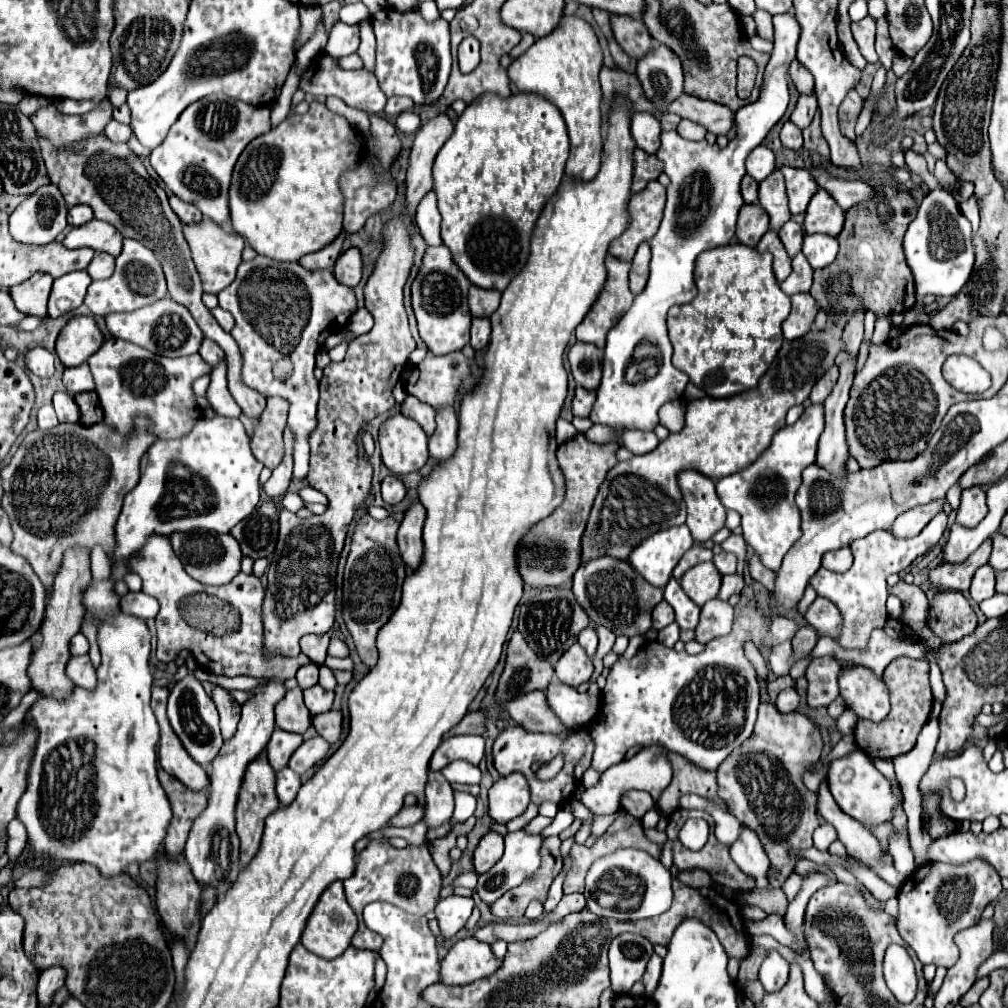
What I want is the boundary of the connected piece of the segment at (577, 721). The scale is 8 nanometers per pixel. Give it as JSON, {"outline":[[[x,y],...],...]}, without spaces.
{"outline":[[[551,683],[547,687],[547,701],[549,707],[557,713],[559,719],[571,729],[585,729],[591,719],[595,717],[595,711],[599,709],[599,697],[593,697],[589,693],[579,693],[575,687],[569,685],[555,685]]]}

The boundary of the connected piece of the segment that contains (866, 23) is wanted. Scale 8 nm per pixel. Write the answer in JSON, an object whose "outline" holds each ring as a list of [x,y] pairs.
{"outline":[[[867,15],[865,19],[851,23],[851,31],[853,37],[857,41],[857,47],[861,51],[861,55],[869,61],[869,63],[877,63],[879,57],[875,53],[875,19],[871,15]]]}

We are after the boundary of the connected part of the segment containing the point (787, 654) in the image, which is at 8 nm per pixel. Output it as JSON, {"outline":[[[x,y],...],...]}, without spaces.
{"outline":[[[785,641],[777,647],[771,649],[769,653],[769,669],[781,677],[781,675],[787,675],[789,669],[793,667],[793,651],[791,651],[791,641]]]}

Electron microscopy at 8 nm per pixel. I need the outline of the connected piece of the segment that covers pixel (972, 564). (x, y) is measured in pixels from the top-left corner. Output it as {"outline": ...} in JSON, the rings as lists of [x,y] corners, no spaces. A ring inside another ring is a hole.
{"outline":[[[991,539],[981,543],[981,547],[965,561],[959,565],[941,565],[931,571],[929,581],[933,583],[935,589],[939,591],[967,591],[973,573],[989,561],[991,555]]]}

